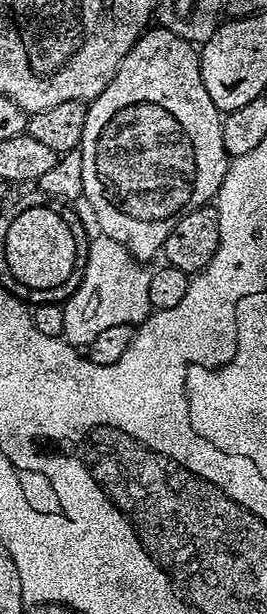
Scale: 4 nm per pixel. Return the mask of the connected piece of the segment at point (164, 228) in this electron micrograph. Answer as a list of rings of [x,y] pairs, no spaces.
[[[163,28],[145,30],[122,60],[120,71],[114,75],[108,87],[97,98],[91,99],[87,109],[85,130],[82,132],[78,149],[82,156],[83,197],[88,198],[93,212],[96,213],[96,222],[100,225],[99,233],[103,237],[118,240],[118,244],[125,246],[137,259],[145,260],[144,258],[150,257],[151,254],[159,255],[164,249],[166,236],[170,236],[174,224],[178,224],[178,220],[182,220],[182,216],[186,216],[186,212],[194,212],[194,208],[209,205],[215,199],[230,165],[230,159],[222,140],[222,128],[224,127],[222,112],[216,107],[214,100],[210,100],[210,92],[206,92],[206,84],[202,84],[200,56],[197,47],[193,43],[182,40],[182,36]]]

